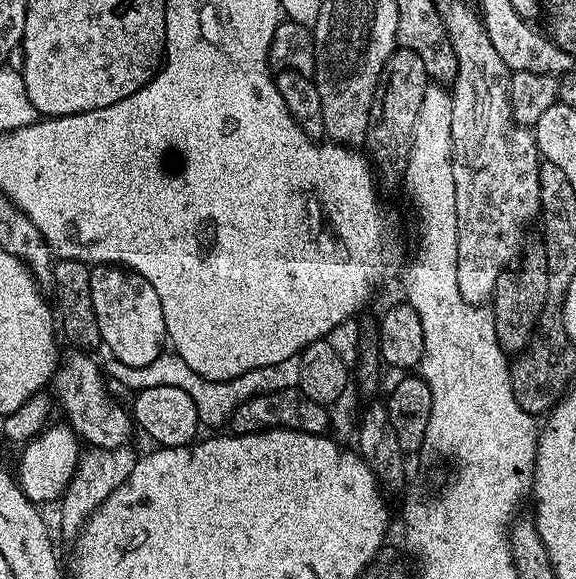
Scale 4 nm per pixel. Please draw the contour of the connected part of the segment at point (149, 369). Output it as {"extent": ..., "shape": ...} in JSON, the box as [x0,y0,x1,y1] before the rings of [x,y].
{"extent":[116,354,300,426],"shape":[[[163,354],[156,358],[156,362],[148,362],[148,366],[139,368],[118,364],[116,370],[118,370],[119,382],[127,384],[128,387],[134,388],[133,390],[154,386],[176,386],[185,390],[194,401],[199,421],[203,425],[210,426],[225,425],[236,406],[247,402],[254,396],[259,396],[261,393],[279,392],[280,389],[297,388],[300,382],[298,356],[288,358],[284,362],[276,362],[276,366],[248,370],[244,374],[228,380],[206,379],[200,374],[196,374],[196,370],[192,370],[192,366],[188,366],[188,362],[184,362],[184,358],[180,358],[176,354]]]}

